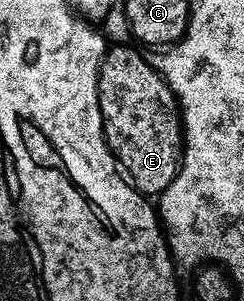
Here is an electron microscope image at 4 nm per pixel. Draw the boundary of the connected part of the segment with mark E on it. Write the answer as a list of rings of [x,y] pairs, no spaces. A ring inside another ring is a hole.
[[[127,43],[112,44],[103,55],[98,71],[98,103],[101,109],[103,135],[113,152],[116,162],[129,178],[132,186],[148,197],[163,193],[172,183],[182,158],[183,130],[182,114],[175,94],[169,89],[159,72],[152,66],[150,60]]]

